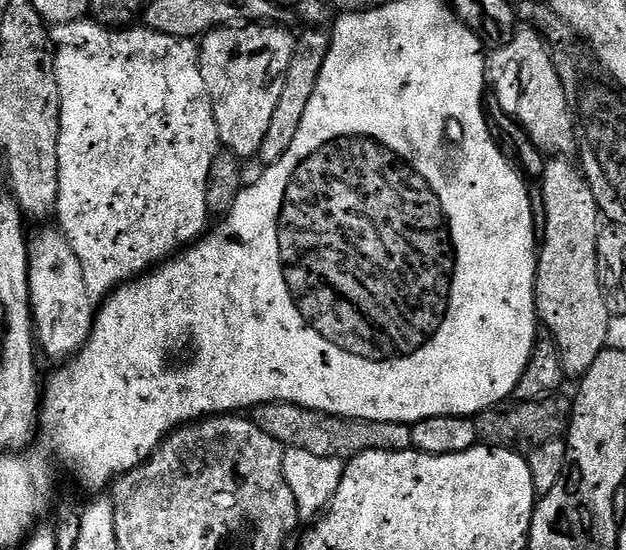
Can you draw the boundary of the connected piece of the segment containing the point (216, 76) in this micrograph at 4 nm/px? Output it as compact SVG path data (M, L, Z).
M269 22L226 26L206 32L199 40L202 76L214 106L218 138L238 158L260 153L263 134L283 90L287 66L291 66L294 33L277 27L281 26Z

